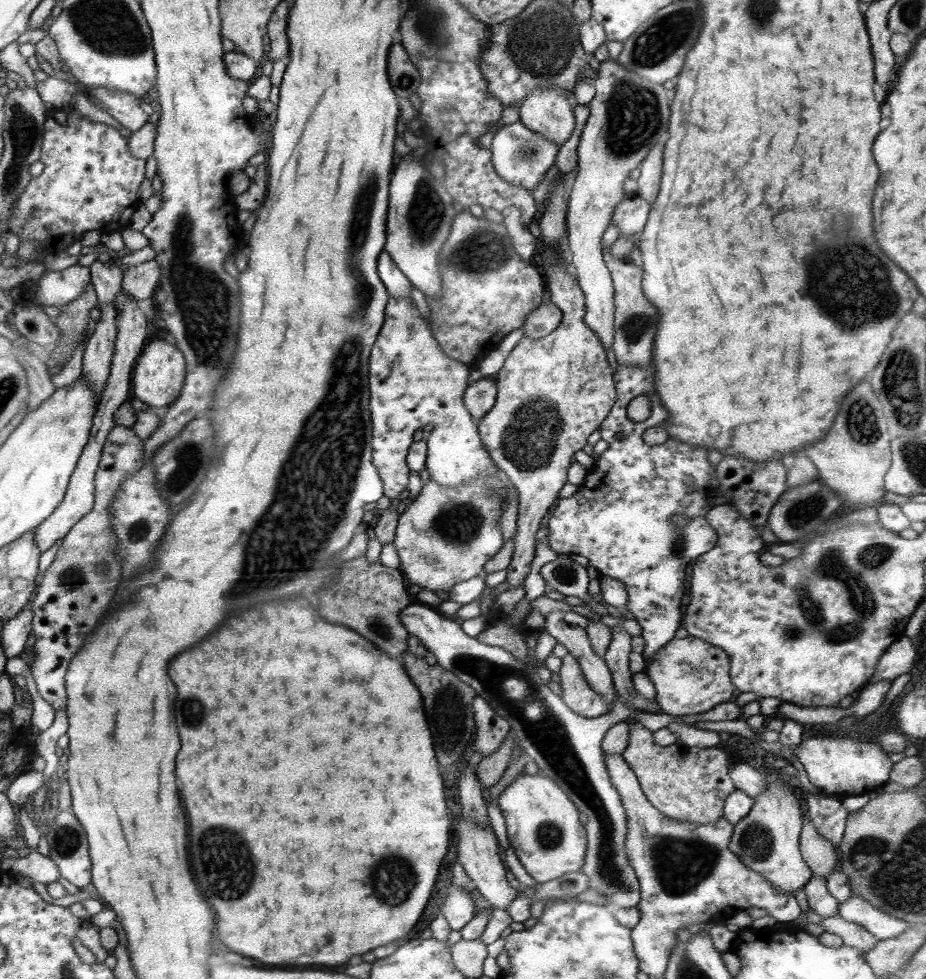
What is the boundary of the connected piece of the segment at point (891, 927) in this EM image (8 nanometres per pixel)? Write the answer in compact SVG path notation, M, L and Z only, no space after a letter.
M853 892L844 902L839 903L838 914L848 922L865 928L878 941L900 937L909 927L906 921L888 914Z

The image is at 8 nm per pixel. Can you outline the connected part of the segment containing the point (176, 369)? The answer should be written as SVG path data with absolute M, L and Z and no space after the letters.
M165 340L147 341L133 368L131 396L148 406L170 406L180 395L185 381L185 359L177 346Z

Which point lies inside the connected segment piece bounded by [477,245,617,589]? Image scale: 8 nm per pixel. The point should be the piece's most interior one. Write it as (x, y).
(552, 393)

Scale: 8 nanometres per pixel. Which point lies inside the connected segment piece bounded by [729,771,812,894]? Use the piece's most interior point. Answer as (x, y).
(767, 840)

